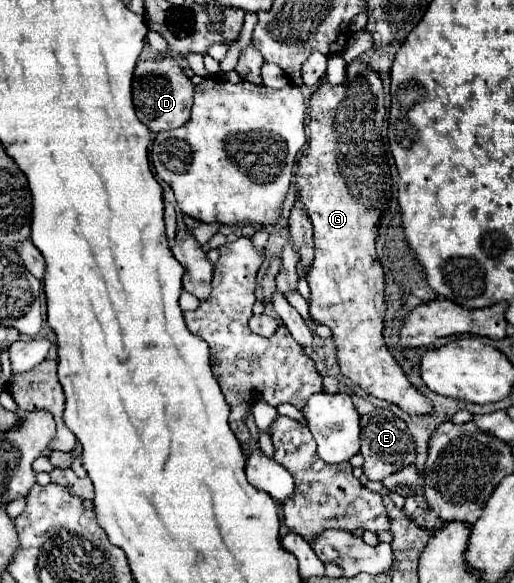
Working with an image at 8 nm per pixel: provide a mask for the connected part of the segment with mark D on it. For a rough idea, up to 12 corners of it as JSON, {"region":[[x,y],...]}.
{"region":[[174,58],[140,60],[134,106],[154,132],[190,118],[194,84]]}

